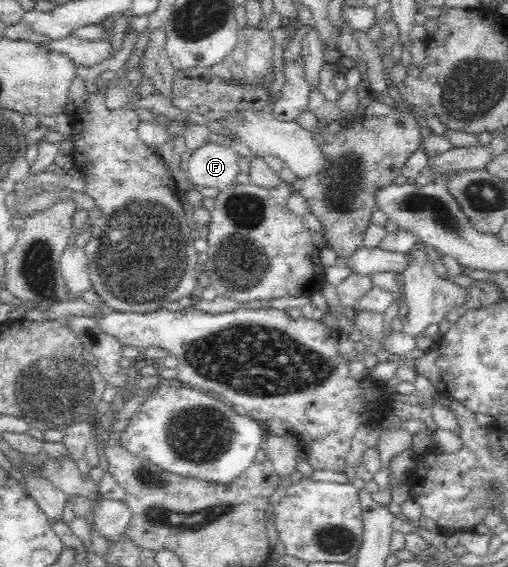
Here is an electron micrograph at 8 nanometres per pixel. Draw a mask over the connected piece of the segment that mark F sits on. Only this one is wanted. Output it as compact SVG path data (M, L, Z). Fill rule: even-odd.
M204 144L191 152L188 160L188 179L193 188L217 188L231 186L238 170L239 157L232 148L220 144Z

